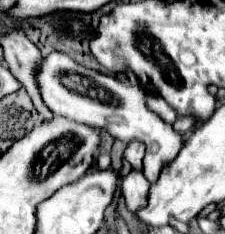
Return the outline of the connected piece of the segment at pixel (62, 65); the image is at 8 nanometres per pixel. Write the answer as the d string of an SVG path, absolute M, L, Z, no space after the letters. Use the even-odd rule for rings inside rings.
M50 53L46 59L42 59L38 79L40 79L42 99L50 107L50 111L54 111L54 115L72 119L92 129L106 129L114 139L122 143L132 143L134 139L144 143L146 145L144 175L148 177L150 183L158 179L160 167L168 159L174 159L176 151L180 151L182 147L182 135L170 123L166 123L158 113L148 109L146 91L138 85L130 85L118 75L92 71L78 65L76 61L72 61L62 53ZM62 79L70 79L70 85L66 85Z

